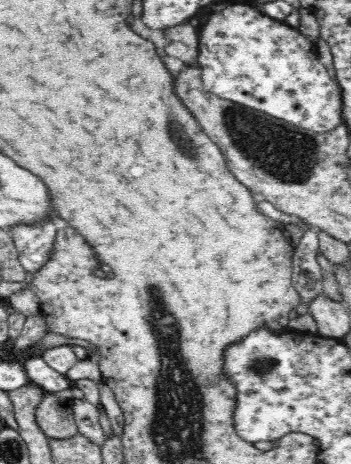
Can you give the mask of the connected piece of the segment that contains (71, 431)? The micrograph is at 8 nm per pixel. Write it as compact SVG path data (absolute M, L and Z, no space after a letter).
M54 393L45 394L35 410L39 427L49 439L66 439L78 433L72 400L61 399Z

